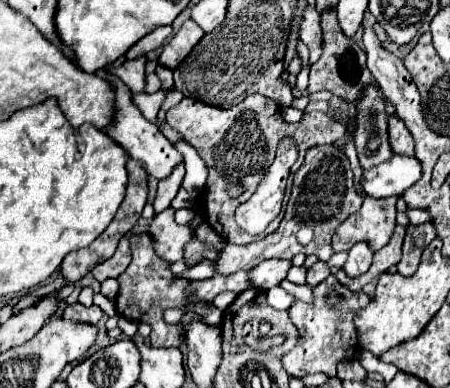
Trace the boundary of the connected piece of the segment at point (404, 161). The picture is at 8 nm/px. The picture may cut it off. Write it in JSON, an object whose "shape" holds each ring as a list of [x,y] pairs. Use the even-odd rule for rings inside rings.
{"shape":[[[395,154],[387,162],[363,170],[363,194],[371,198],[399,196],[421,178],[419,162],[413,156]]]}

